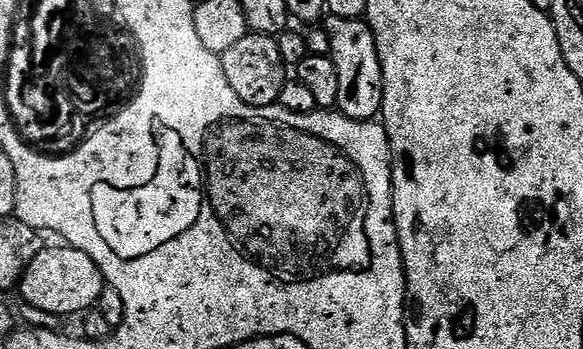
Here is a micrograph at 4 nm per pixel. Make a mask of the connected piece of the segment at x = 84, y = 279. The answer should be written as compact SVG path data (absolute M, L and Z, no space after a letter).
M61 245L62 247L43 246L40 253L36 253L32 265L28 265L28 269L24 273L20 284L20 292L22 291L22 299L30 307L35 307L38 311L43 311L46 315L78 315L81 311L86 311L97 304L98 298L102 296L104 290L104 280L102 270L96 265L96 261L92 261L92 257L88 257L86 251L81 251L69 245Z

